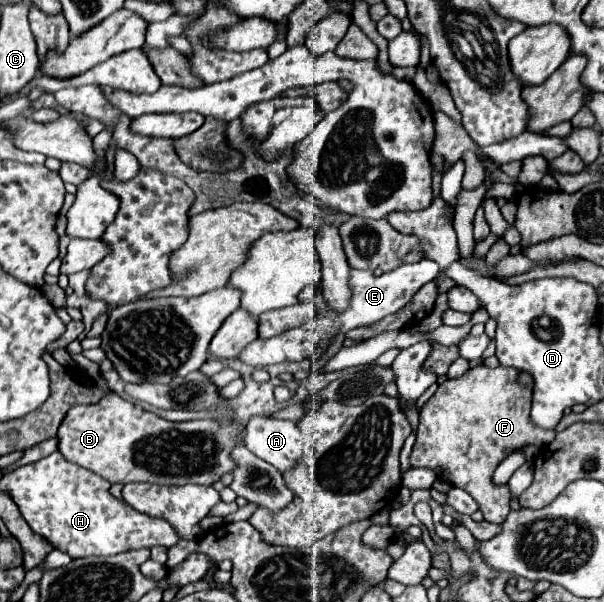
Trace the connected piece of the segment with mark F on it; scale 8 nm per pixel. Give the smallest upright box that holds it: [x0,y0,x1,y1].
[409,364,555,524]

